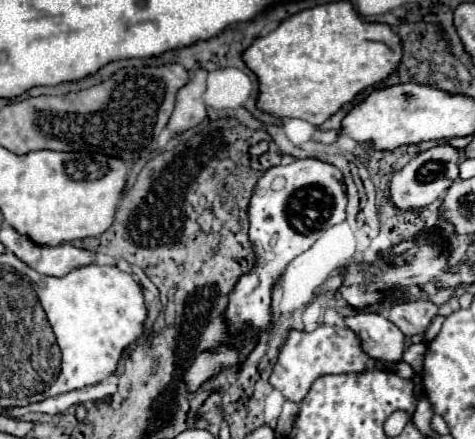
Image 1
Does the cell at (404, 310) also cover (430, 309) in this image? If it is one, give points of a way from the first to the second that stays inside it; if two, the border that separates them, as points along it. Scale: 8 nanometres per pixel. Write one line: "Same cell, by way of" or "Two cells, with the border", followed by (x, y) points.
Same cell, by way of (426, 305)

